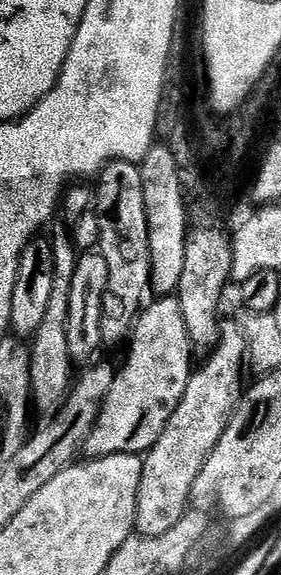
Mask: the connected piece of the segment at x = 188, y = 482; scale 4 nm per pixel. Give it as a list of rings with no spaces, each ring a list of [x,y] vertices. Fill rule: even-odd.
[[[235,320],[224,321],[220,327],[220,339],[216,348],[207,356],[208,360],[202,367],[191,374],[188,387],[185,389],[184,399],[176,407],[168,427],[164,427],[164,435],[150,448],[148,459],[142,462],[142,474],[140,475],[140,491],[136,499],[136,519],[134,528],[141,536],[159,537],[164,535],[164,531],[172,531],[176,523],[185,516],[187,510],[191,508],[190,496],[192,495],[193,483],[200,475],[205,461],[212,455],[213,449],[220,442],[220,437],[229,427],[231,418],[238,410],[238,404],[244,394],[244,384],[242,385],[242,373],[246,371],[247,343]]]

